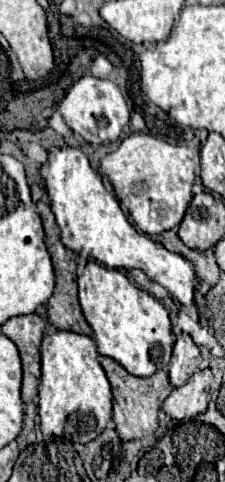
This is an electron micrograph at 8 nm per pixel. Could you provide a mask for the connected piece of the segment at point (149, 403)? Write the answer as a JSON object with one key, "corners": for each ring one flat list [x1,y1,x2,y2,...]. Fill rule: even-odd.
{"corners":[[100,356,98,360,112,384,116,404,118,404,118,398,122,398,120,402,122,402,122,416,124,418,122,418,122,424,116,428,118,436,122,440,136,440,142,434,152,434,158,428,158,410,160,410,164,398,172,392,172,384,168,380,168,374,164,370,158,370,148,378,138,378,138,376,128,374,116,360,112,360,108,356]]}

